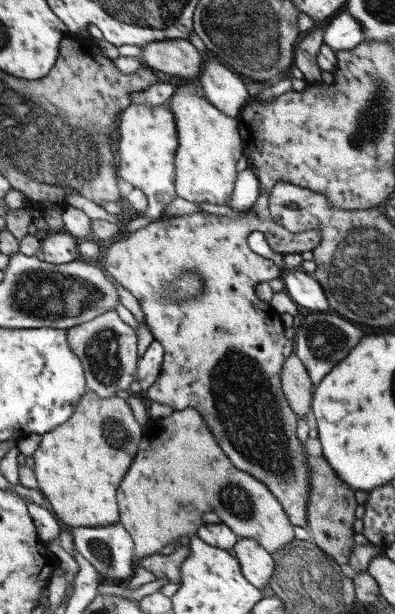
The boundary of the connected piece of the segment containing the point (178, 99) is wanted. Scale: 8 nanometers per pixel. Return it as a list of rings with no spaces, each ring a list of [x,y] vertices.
[[[180,85],[170,99],[170,107],[178,127],[178,151],[176,151],[176,195],[196,205],[228,205],[238,179],[236,161],[242,157],[242,137],[238,119],[214,109],[206,99],[198,97],[194,85]]]

